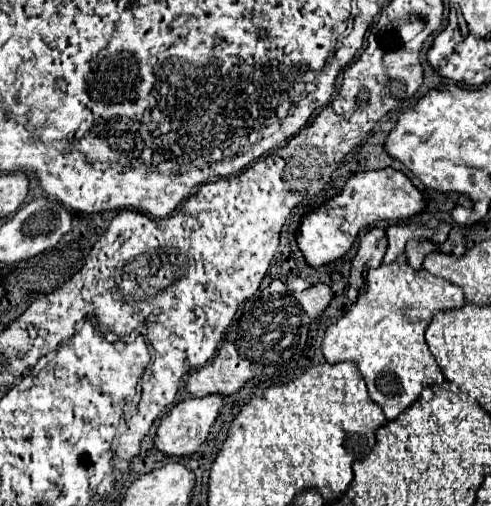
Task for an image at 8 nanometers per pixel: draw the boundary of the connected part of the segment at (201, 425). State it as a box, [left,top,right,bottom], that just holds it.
[155,393,223,455]

